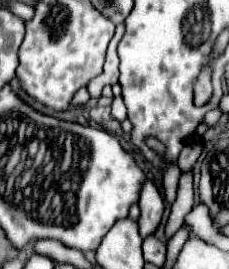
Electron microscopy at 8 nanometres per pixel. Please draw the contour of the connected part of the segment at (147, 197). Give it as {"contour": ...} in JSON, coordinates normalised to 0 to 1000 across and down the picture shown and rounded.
{"contour":[[[629,669],[629,677],[620,677],[603,766],[611,766],[611,810],[603,810],[611,877],[638,885],[646,870],[664,870],[664,862],[681,855],[681,840],[699,833],[707,788],[716,788],[707,729],[690,721],[681,691],[664,684],[664,669]]]}

